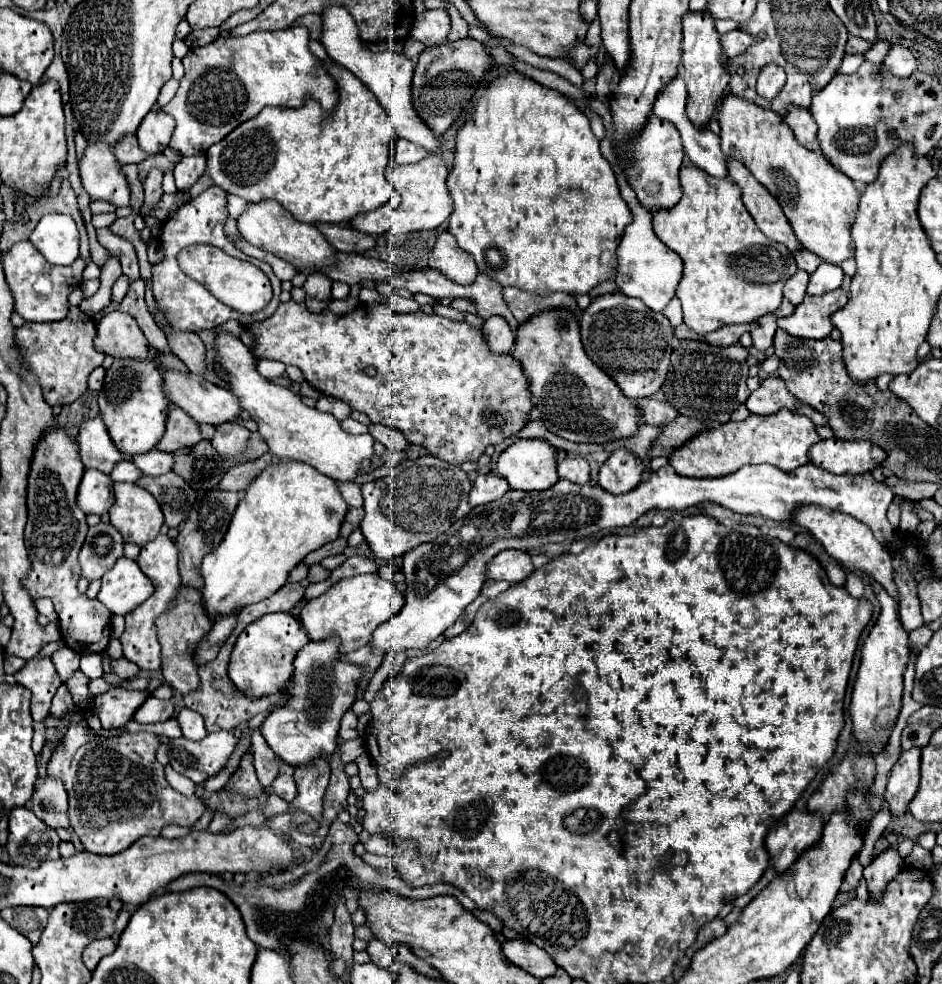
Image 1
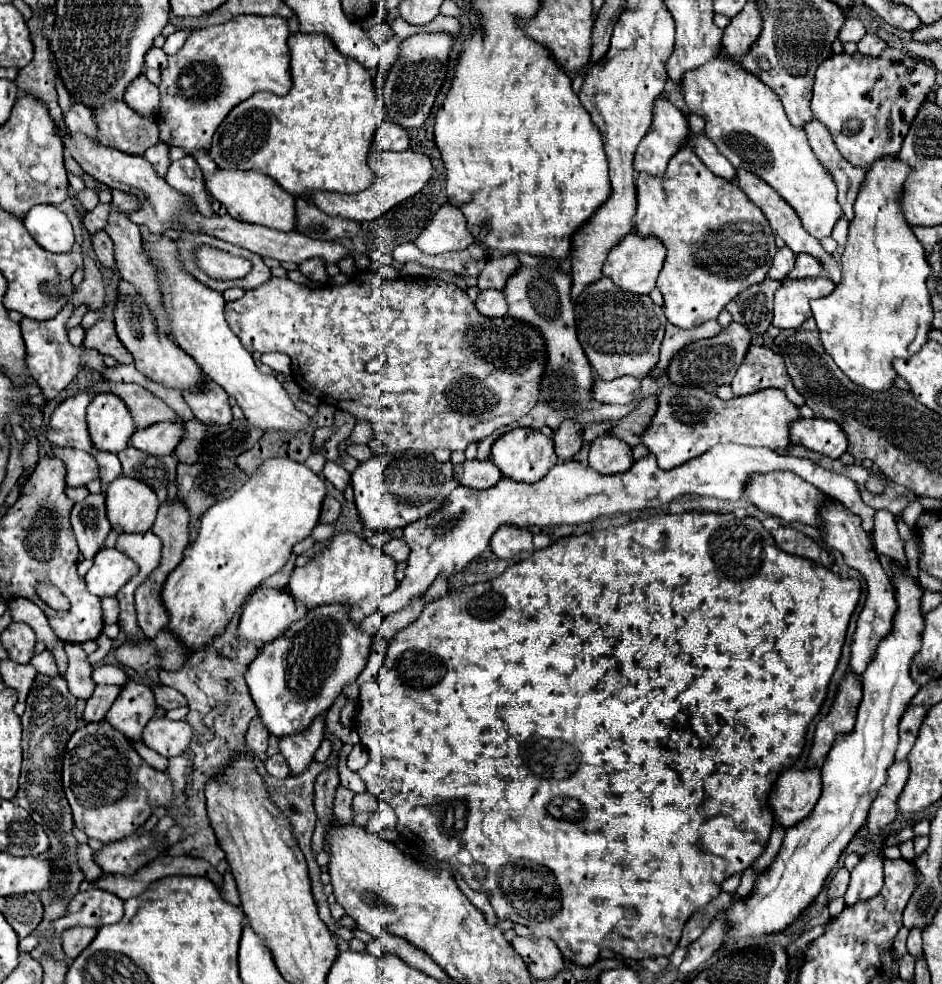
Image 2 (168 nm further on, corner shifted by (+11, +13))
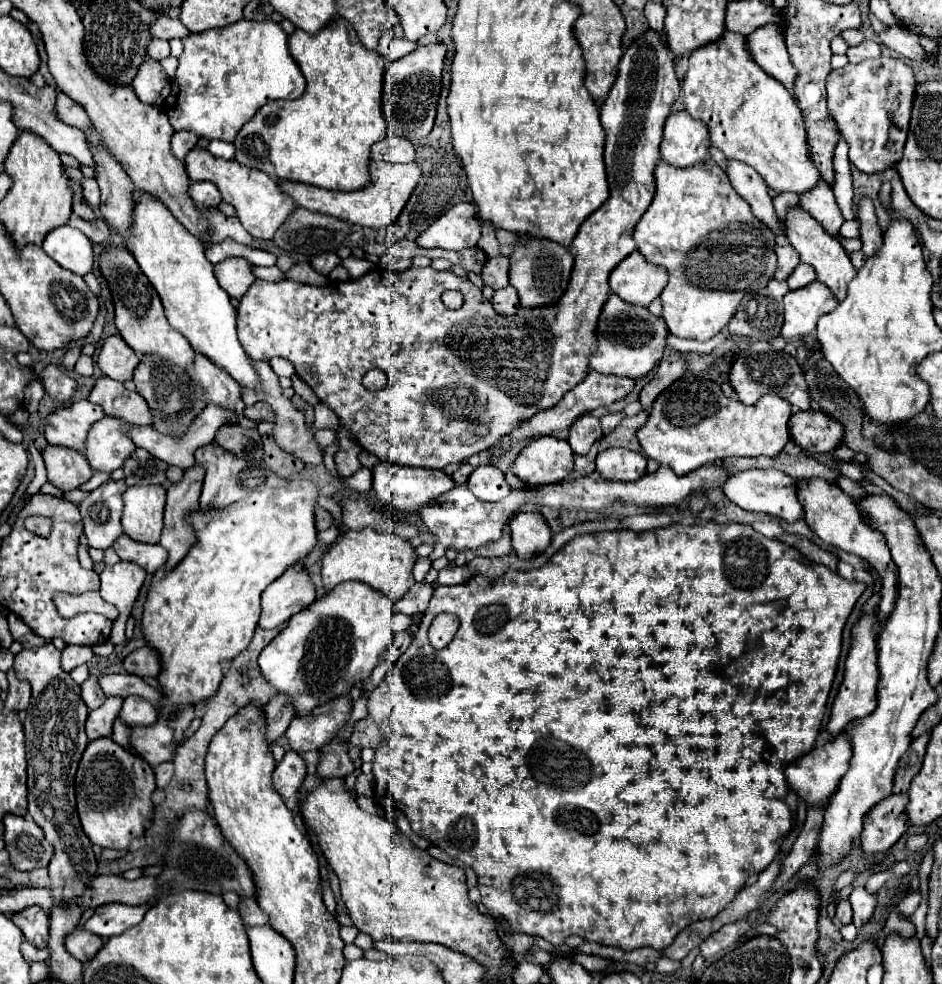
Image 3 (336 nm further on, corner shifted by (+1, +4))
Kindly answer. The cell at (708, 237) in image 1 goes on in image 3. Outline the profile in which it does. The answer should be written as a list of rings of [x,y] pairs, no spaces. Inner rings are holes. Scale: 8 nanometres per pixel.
[[[659,161],[655,199],[635,227],[639,253],[667,267],[669,283],[661,293],[669,333],[709,341],[735,315],[741,299],[767,287],[777,269],[775,235],[731,187],[725,171],[713,161],[687,169]]]

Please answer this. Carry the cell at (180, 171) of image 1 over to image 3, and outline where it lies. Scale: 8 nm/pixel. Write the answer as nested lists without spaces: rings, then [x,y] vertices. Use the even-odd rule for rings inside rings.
[[[191,181],[189,183],[189,195],[191,199],[199,205],[209,205],[209,207],[217,207],[221,203],[221,193],[219,189],[209,183],[209,181]]]

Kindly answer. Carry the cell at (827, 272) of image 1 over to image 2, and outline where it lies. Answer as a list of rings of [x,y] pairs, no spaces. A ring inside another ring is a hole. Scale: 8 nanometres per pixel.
[[[799,254],[795,258],[795,266],[787,274],[787,278],[813,278],[813,276],[821,276],[821,274],[823,274],[823,268],[821,268],[821,264],[817,264],[817,260],[813,260],[813,256]]]

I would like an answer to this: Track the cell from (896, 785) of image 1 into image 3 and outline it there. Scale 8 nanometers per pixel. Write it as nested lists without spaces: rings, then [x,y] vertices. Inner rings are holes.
[[[893,793],[877,803],[863,821],[861,849],[865,853],[881,853],[891,849],[895,841],[907,831],[909,819],[905,807],[909,803],[907,793]]]

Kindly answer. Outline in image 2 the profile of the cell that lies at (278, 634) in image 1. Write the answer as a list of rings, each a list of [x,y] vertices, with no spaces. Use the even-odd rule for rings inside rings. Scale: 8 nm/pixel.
[[[259,586],[243,606],[241,620],[239,620],[239,638],[251,640],[257,644],[257,648],[261,648],[269,640],[279,638],[293,622],[301,620],[301,616],[305,616],[305,612],[307,612],[305,604],[301,604],[297,598],[293,598],[285,588]]]

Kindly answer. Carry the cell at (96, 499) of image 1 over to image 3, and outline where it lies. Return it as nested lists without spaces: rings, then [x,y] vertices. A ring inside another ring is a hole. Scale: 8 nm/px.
[[[47,445],[43,449],[43,459],[47,465],[47,479],[61,491],[79,489],[95,473],[83,453]]]

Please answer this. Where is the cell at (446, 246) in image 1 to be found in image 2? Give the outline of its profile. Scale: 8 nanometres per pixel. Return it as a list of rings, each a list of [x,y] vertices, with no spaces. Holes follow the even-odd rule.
[[[445,202],[419,234],[415,246],[425,254],[443,254],[467,248],[471,242],[475,238],[467,230],[467,218],[459,208]]]

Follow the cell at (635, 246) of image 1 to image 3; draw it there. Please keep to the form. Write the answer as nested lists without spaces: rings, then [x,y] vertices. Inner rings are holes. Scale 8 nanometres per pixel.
[[[633,251],[625,257],[609,277],[611,291],[627,303],[649,305],[667,285],[667,269],[651,265],[643,255]]]

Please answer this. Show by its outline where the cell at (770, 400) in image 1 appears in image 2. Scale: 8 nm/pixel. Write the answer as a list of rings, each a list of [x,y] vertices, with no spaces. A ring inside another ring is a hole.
[[[749,346],[745,360],[737,370],[737,376],[731,382],[731,388],[735,396],[745,396],[763,388],[779,388],[795,406],[805,404],[805,398],[789,380],[783,356],[765,346]]]

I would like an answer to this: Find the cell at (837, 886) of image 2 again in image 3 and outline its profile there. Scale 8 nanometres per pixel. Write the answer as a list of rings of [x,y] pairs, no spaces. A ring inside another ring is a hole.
[[[841,899],[839,905],[837,905],[837,913],[835,913],[835,917],[833,917],[833,925],[835,925],[837,929],[841,929],[843,925],[851,923],[851,915],[853,915],[853,909],[851,909],[851,905],[849,905],[849,899]]]

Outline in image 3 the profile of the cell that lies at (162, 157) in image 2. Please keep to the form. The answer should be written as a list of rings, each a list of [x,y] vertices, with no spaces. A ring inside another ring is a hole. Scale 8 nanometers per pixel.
[[[177,131],[171,139],[171,153],[185,165],[185,155],[195,147],[197,137],[191,131]]]

